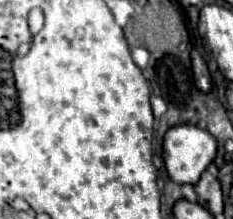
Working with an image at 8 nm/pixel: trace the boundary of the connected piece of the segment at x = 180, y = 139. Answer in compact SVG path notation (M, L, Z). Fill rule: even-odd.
M178 125L164 135L164 163L176 183L196 185L216 157L216 139L194 125Z

